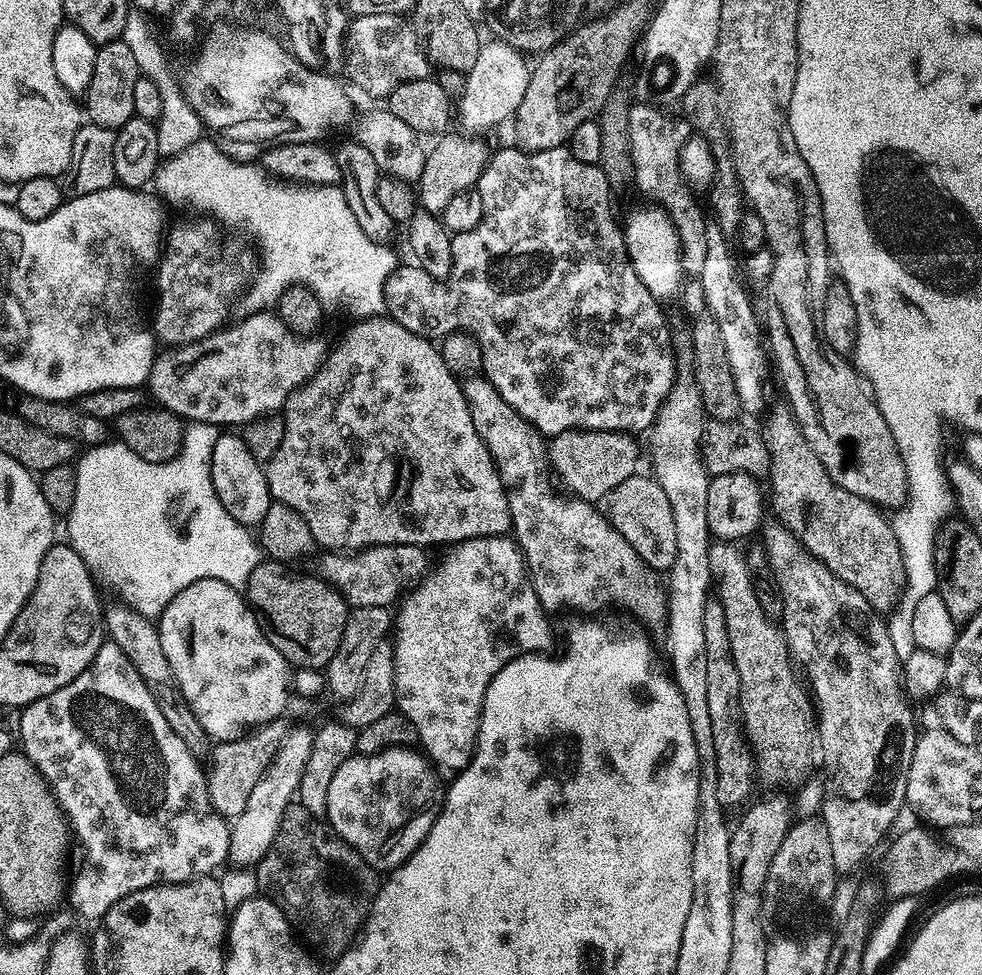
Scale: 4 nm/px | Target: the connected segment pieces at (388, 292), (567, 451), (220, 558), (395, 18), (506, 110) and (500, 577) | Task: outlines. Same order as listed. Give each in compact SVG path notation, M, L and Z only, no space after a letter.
M401 263L384 282L384 312L406 330L419 336L443 338L460 328L462 317L455 294L450 294L443 279L422 270L419 264Z
M571 428L551 437L546 456L552 459L558 475L564 479L571 493L589 502L603 501L626 478L637 475L636 463L642 448L636 445L637 437L626 432L599 432L593 428Z
M189 423L184 429L184 445L180 448L180 453L173 460L167 460L164 464L146 462L142 458L138 458L138 454L134 454L134 450L124 447L119 442L105 442L89 447L85 451L88 453L84 457L81 455L75 461L76 489L74 490L74 506L69 510L66 517L66 523L68 523L67 543L71 544L72 549L82 558L82 562L86 562L86 566L91 570L93 577L103 587L105 584L110 591L117 592L120 595L117 597L138 614L149 618L158 618L168 607L168 603L179 592L186 590L186 586L198 582L202 578L221 580L237 590L247 589L248 579L254 570L254 566L258 566L261 562L262 549L254 539L253 533L249 529L243 528L238 522L234 522L234 518L230 518L226 506L222 506L222 502L218 502L218 494L214 494L210 462L214 454L214 444L218 442L221 435L221 429L217 425Z
M394 12L366 14L351 22L344 36L344 68L352 79L353 89L361 88L368 96L386 98L402 82L429 79L430 61L411 23L403 15Z
M495 38L481 43L478 50L478 62L466 74L468 80L464 84L464 101L458 104L458 124L472 134L484 134L487 128L500 124L503 120L511 121L515 117L518 106L522 102L522 94L526 94L526 86L532 77L530 64L524 60L525 53L504 40Z
M507 535L479 536L477 540L461 540L459 544L451 545L445 552L448 553L437 564L435 561L431 571L399 601L394 612L394 635L391 637L390 643L394 654L396 708L406 718L410 718L410 722L414 722L414 726L418 730L419 747L423 749L433 765L439 766L441 769L459 770L470 763L472 753L476 751L477 736L480 733L480 716L484 713L484 699L490 682L511 660L517 660L518 657L529 654L547 653L549 651L547 648L552 644L552 624L548 621L551 620L549 613L545 612L544 607L540 605L538 594L528 576L528 565L524 562L524 554L515 539L509 538Z

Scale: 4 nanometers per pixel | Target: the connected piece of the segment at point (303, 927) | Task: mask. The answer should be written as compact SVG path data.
M292 802L282 814L273 844L254 873L259 891L276 902L303 939L320 944L324 952L342 954L352 947L378 891L376 869L299 802Z

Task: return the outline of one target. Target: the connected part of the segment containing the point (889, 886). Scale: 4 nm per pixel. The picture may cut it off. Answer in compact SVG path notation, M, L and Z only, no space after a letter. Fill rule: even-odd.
M914 826L910 830L900 832L897 840L888 848L884 861L880 864L880 880L883 891L891 895L893 901L904 896L922 897L923 892L932 892L939 884L944 884L956 872L957 853L947 843L935 840L933 833L924 826Z

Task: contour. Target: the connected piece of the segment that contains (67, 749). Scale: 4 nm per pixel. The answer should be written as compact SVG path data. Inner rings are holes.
M105 642L103 646L98 650L98 654L94 654L94 662L86 670L82 670L82 674L78 674L78 678L74 678L74 682L70 682L66 686L62 686L58 690L54 690L54 694L50 694L46 698L38 698L38 702L29 704L27 708L23 709L19 713L20 716L20 736L18 732L18 740L20 740L24 745L22 745L22 751L24 755L29 756L29 758L36 763L37 768L40 769L40 773L44 775L44 779L51 784L53 791L56 793L56 800L59 801L61 808L64 809L67 819L70 821L71 829L80 838L81 844L84 846L85 850L88 851L88 869L77 878L76 881L71 881L70 891L67 893L66 900L70 905L72 903L72 908L80 916L85 916L88 920L96 920L96 922L103 921L104 915L115 906L119 900L126 898L130 894L134 894L138 890L143 888L153 888L156 884L181 884L187 880L195 880L197 878L207 877L215 868L225 867L228 858L228 833L229 833L229 821L225 817L221 816L219 812L215 811L211 804L208 802L208 778L205 769L200 769L201 761L194 755L193 752L188 749L186 742L182 742L182 738L178 738L178 734L174 734L174 730L170 730L170 722L166 722L166 718L162 718L162 710L158 710L158 702L154 702L154 698L150 694L150 690L146 686L146 682L142 682L142 678L138 674L138 670L130 662L130 658L126 658L126 654L117 644L111 642Z

